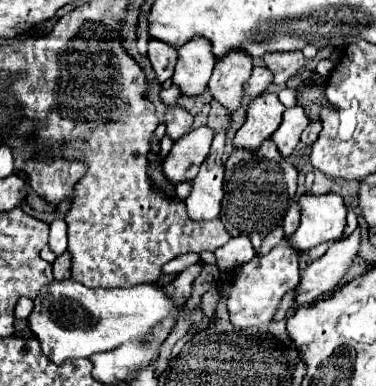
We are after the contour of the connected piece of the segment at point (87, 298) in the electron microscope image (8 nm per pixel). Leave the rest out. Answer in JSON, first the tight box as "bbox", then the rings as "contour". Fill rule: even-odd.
{"bbox":[29,279,217,365],"contour":[[[73,279],[53,281],[37,299],[33,301],[35,309],[29,317],[29,327],[33,335],[41,341],[43,353],[61,365],[67,359],[91,357],[93,353],[105,353],[113,347],[119,347],[127,341],[137,341],[149,345],[153,341],[153,329],[169,315],[175,313],[175,325],[181,321],[189,323],[187,335],[201,331],[201,325],[211,325],[217,321],[217,311],[205,317],[203,305],[189,309],[187,303],[177,303],[167,291],[165,285],[139,283],[133,287],[115,287],[115,289],[89,289],[83,283]]]}

